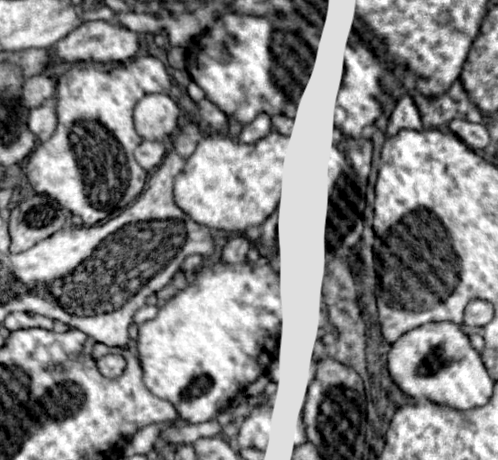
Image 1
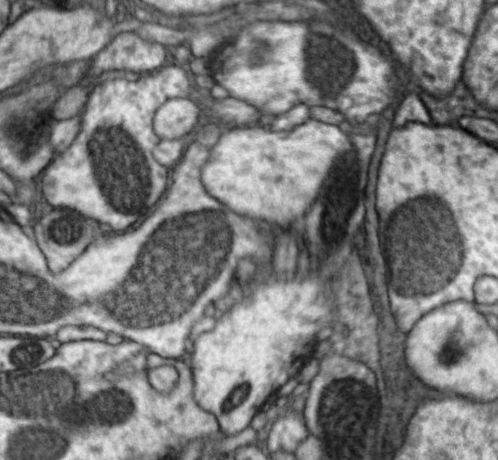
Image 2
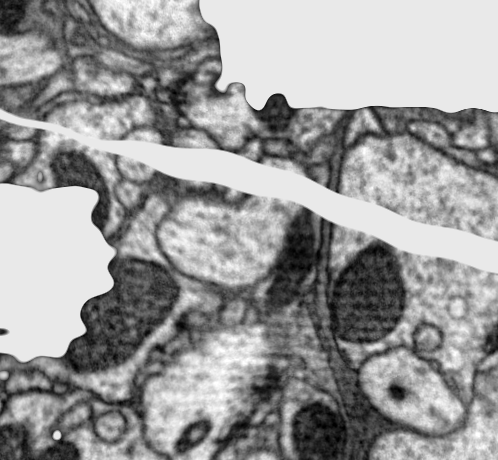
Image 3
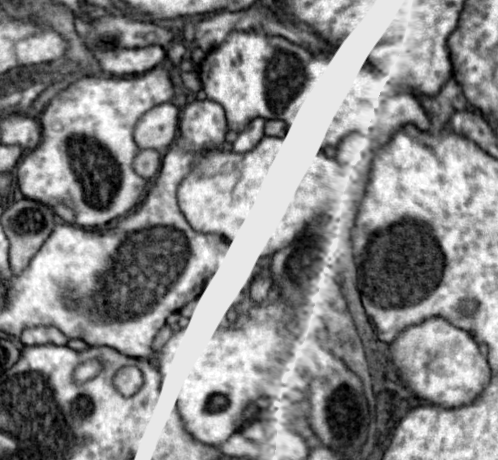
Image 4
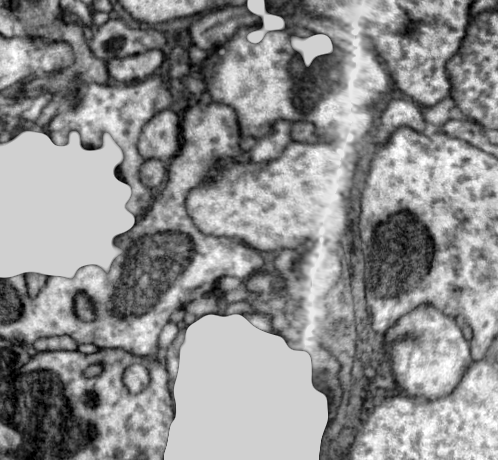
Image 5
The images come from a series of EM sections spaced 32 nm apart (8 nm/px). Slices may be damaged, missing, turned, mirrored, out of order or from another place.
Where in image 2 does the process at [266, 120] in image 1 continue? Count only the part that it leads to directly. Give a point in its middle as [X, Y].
[287, 121]

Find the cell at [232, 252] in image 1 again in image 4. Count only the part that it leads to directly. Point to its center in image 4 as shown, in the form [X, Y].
[259, 290]

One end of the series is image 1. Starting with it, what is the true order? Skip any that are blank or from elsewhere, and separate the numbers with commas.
1, 2, 3, 4, 5

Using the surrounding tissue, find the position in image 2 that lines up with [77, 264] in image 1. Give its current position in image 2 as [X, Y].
[125, 274]

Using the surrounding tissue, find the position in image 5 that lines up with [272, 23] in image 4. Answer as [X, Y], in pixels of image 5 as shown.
[295, 14]

